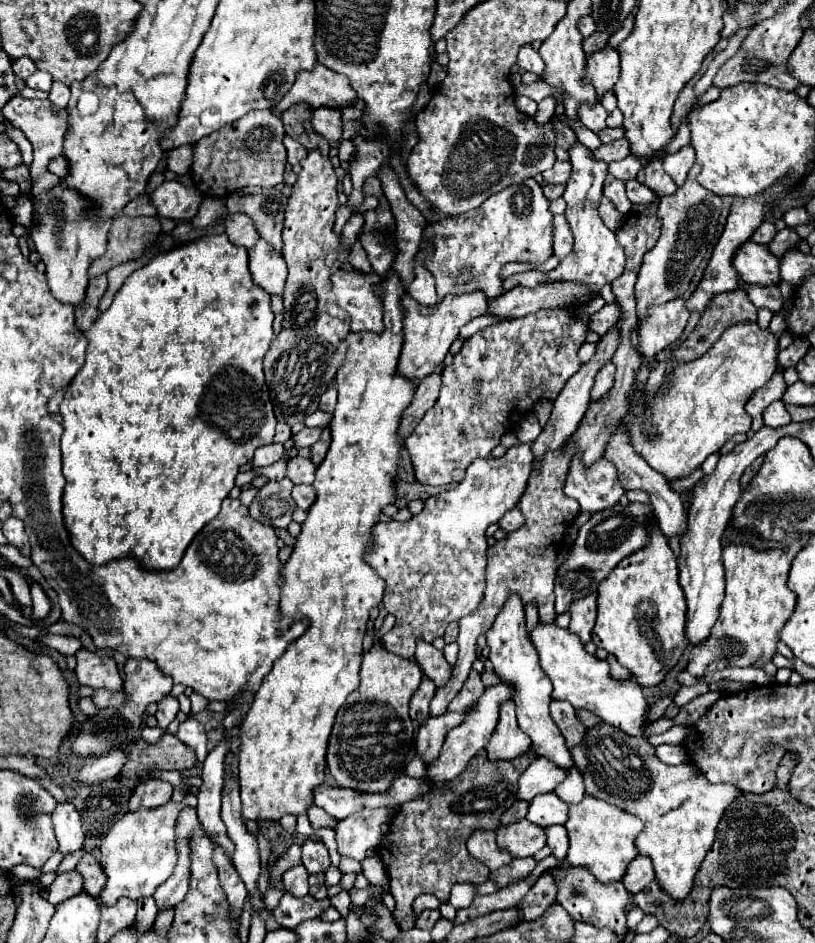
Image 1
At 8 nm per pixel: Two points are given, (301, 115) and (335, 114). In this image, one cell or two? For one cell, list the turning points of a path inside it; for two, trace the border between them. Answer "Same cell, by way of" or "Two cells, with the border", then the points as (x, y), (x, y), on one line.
Two cells, with the border (314, 108), (312, 126), (322, 138), (329, 142), (330, 148)

